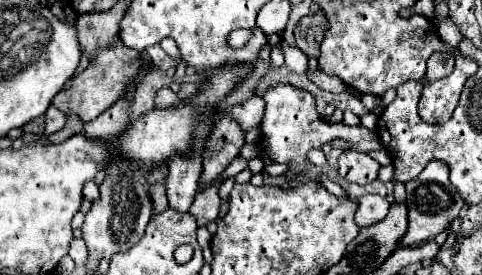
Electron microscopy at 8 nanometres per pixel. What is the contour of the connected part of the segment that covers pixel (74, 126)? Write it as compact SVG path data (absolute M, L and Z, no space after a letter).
M72 114L72 116L66 120L66 124L64 124L64 128L62 128L60 132L48 136L48 142L50 142L50 144L60 144L60 142L64 142L68 136L74 136L74 134L78 134L78 132L82 132L82 130L84 130L82 122L80 122L78 118L74 118L74 114Z

